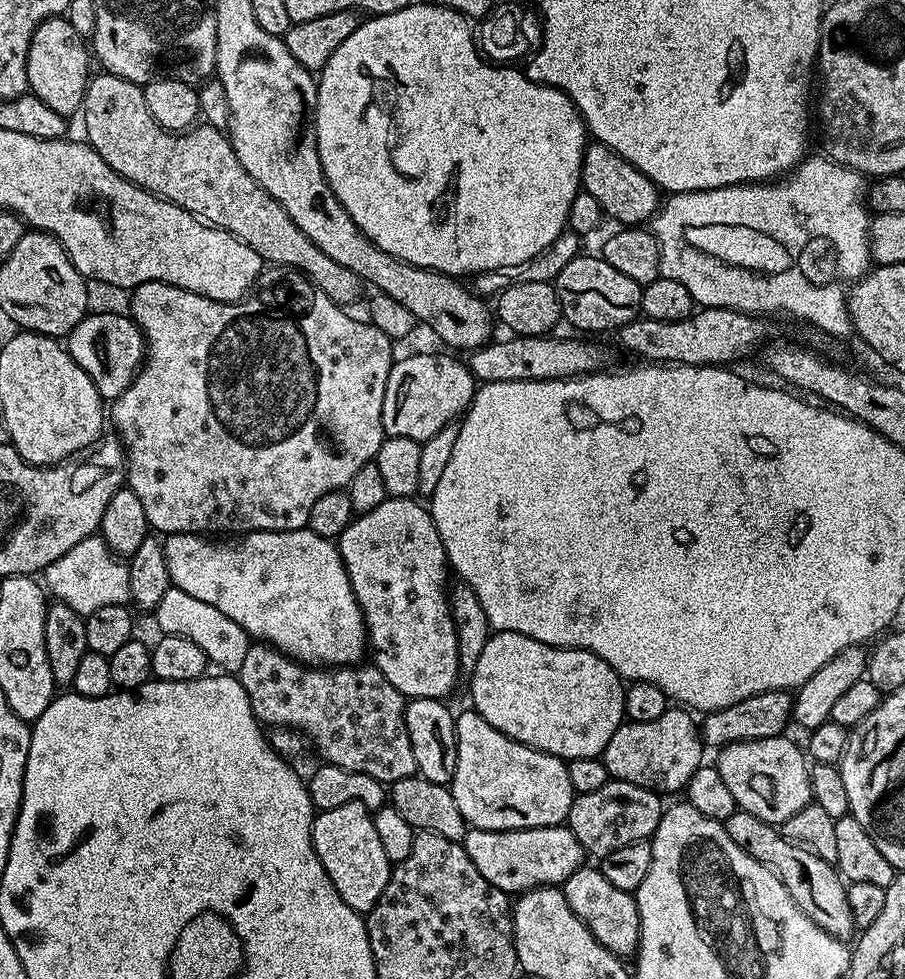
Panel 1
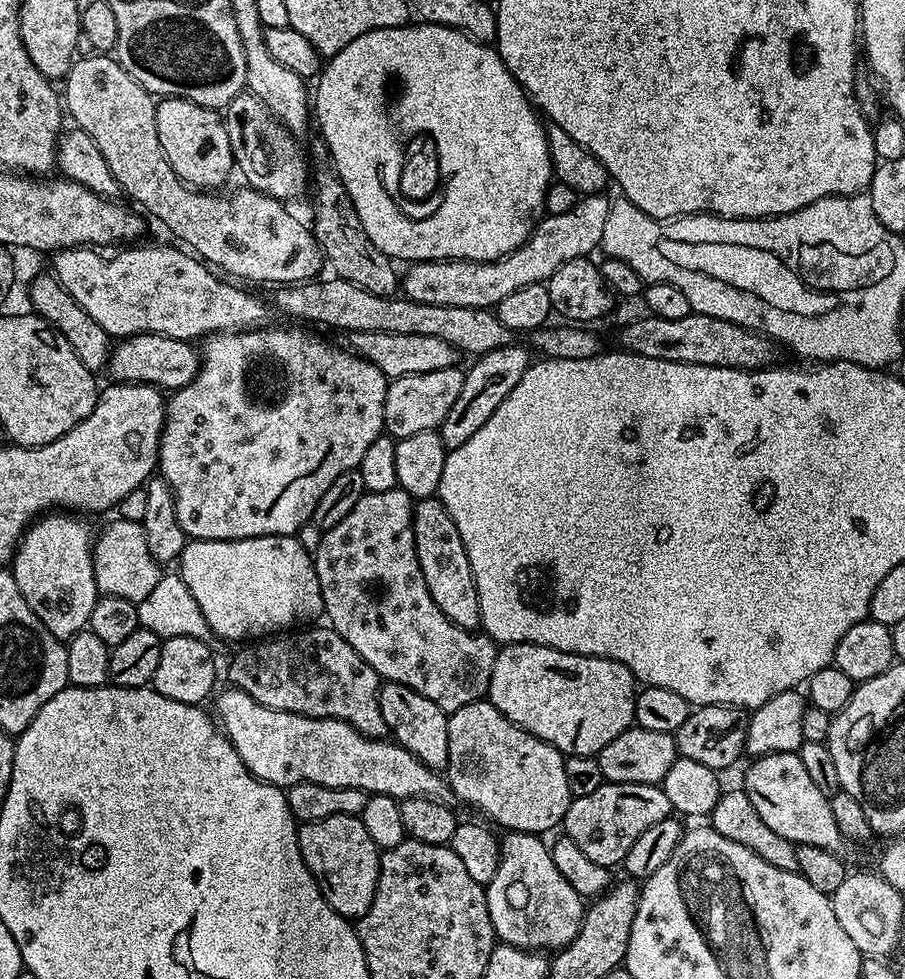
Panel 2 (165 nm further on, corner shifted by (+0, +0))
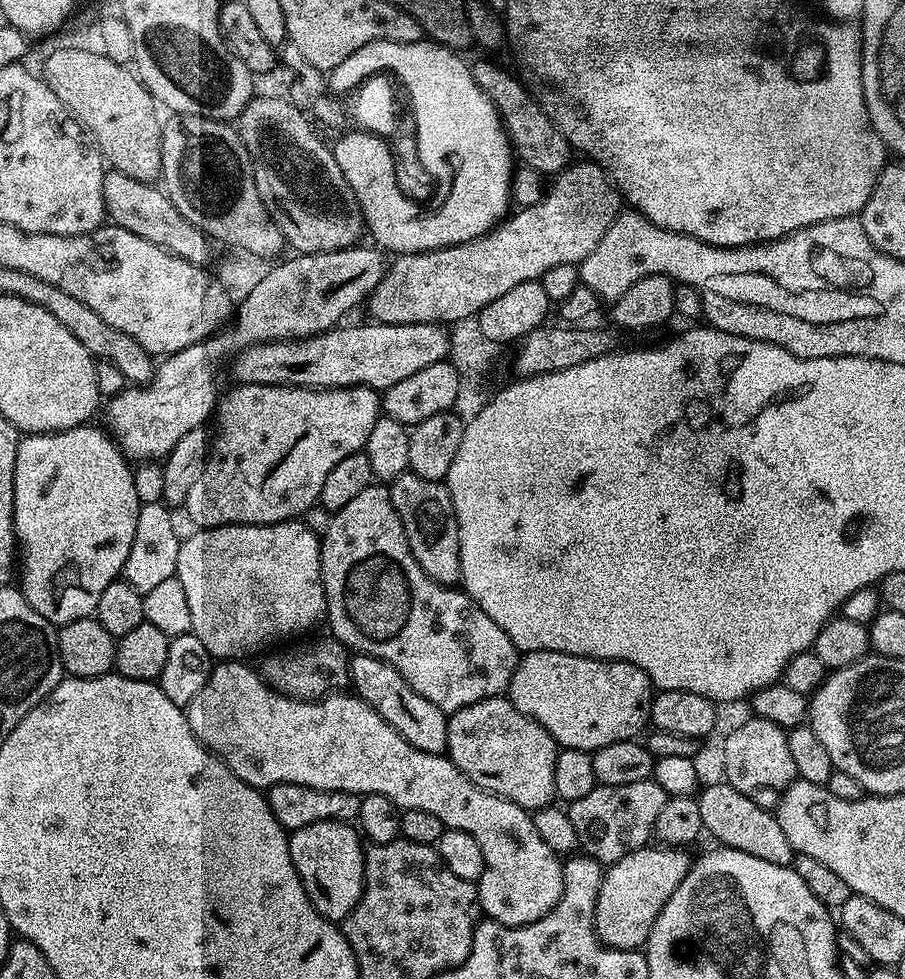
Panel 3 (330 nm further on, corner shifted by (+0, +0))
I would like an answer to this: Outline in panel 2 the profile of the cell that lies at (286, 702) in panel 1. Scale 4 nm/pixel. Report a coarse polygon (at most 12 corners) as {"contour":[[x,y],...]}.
{"contour":[[331,627],[248,642],[227,683],[387,737],[382,678]]}

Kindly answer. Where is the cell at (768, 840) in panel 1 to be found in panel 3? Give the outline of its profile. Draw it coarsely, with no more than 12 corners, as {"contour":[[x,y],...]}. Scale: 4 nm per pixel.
{"contour":[[734,786],[698,792],[704,832],[717,845],[791,865],[775,811]]}

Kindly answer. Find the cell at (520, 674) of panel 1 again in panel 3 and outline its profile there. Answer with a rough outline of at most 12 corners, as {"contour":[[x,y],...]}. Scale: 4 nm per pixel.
{"contour":[[526,652],[506,699],[560,748],[649,727],[652,679],[621,660]]}

